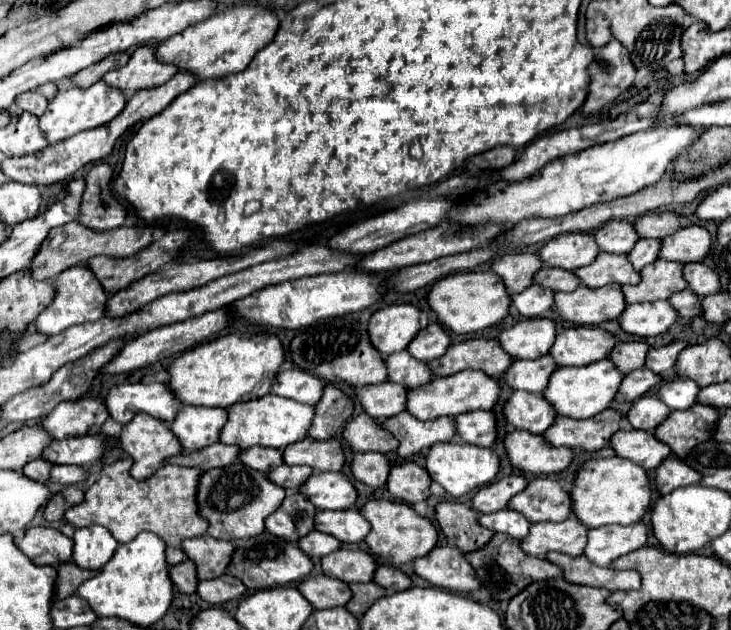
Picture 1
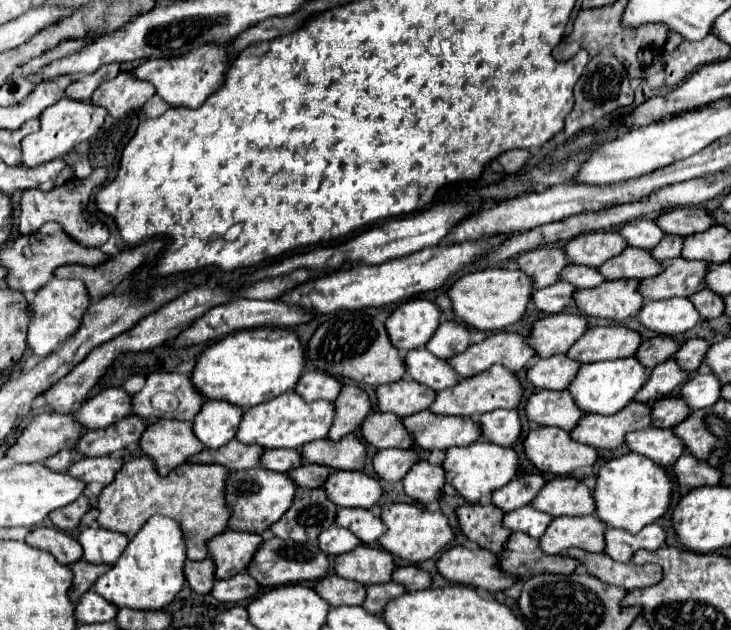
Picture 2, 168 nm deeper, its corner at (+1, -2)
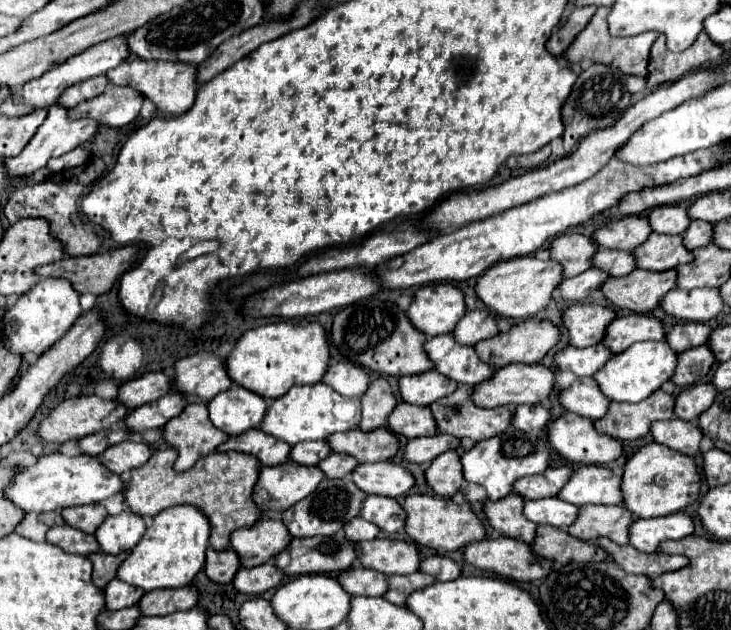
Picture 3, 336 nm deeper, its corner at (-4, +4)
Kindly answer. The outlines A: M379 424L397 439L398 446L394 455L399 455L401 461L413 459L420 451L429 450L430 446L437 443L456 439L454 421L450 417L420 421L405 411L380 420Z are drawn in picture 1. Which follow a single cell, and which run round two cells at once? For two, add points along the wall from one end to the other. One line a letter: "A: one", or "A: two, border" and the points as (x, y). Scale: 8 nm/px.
A: one

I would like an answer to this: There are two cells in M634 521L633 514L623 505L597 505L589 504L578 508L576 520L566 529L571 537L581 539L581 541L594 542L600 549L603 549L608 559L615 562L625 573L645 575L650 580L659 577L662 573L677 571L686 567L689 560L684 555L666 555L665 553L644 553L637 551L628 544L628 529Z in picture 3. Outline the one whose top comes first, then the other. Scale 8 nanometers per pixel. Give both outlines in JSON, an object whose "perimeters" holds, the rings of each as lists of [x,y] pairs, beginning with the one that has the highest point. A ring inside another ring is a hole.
{"perimeters":[[[[589,504],[578,508],[576,520],[566,531],[581,541],[595,543],[596,539],[607,537],[617,545],[625,545],[629,541],[628,529],[633,521],[633,514],[622,504]]],[[[607,537],[596,539],[595,544],[603,549],[608,559],[615,562],[625,573],[645,575],[650,580],[662,573],[677,571],[686,567],[689,560],[684,555],[666,555],[665,553],[644,553],[630,544],[617,545]]]]}

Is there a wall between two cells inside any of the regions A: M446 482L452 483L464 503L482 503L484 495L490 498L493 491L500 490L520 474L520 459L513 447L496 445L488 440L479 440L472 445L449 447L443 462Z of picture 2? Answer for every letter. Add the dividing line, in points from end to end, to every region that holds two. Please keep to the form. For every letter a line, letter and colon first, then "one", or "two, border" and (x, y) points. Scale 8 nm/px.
A: one

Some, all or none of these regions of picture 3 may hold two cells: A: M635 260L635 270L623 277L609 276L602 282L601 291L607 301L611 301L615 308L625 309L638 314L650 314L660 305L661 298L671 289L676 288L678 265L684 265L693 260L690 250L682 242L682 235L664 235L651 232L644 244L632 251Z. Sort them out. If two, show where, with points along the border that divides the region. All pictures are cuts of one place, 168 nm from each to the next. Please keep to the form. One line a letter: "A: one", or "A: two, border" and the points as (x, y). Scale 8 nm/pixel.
A: two, border (636, 268), (658, 271), (671, 268), (675, 270)

